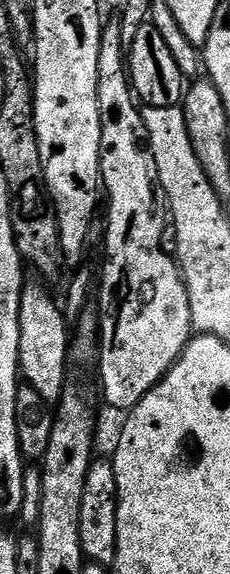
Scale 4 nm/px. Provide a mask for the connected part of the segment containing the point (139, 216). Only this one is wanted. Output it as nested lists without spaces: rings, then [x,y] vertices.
[[[113,21],[112,24],[103,28],[100,36],[100,52],[98,53],[98,113],[102,121],[102,145],[100,146],[100,182],[103,190],[108,190],[108,232],[104,235],[104,276],[99,276],[98,291],[100,287],[100,305],[99,311],[99,358],[100,365],[100,387],[104,390],[104,399],[112,407],[117,407],[121,413],[127,413],[150,393],[164,380],[165,373],[180,360],[180,354],[188,348],[189,343],[194,338],[192,330],[192,318],[190,317],[190,297],[186,293],[184,276],[180,273],[180,268],[173,256],[168,255],[160,246],[164,243],[164,223],[166,227],[166,203],[162,198],[160,184],[156,182],[156,166],[154,157],[148,145],[148,130],[144,124],[144,113],[141,104],[138,102],[133,89],[132,81],[128,73],[128,64],[126,62],[126,50],[122,45],[122,29],[119,22]]]

